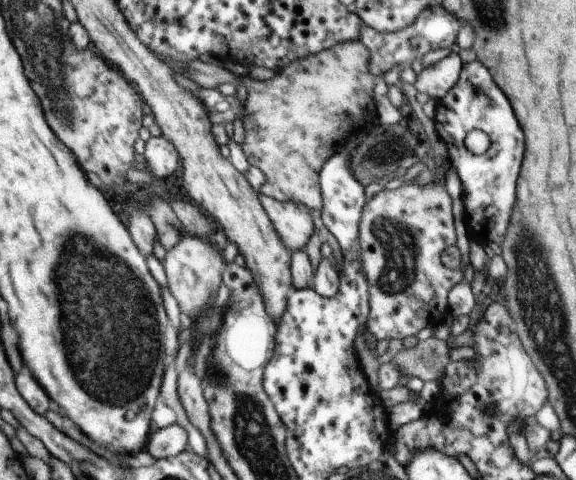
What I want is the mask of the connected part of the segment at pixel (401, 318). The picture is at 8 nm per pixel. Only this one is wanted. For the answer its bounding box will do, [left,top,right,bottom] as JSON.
[357,183,463,341]

